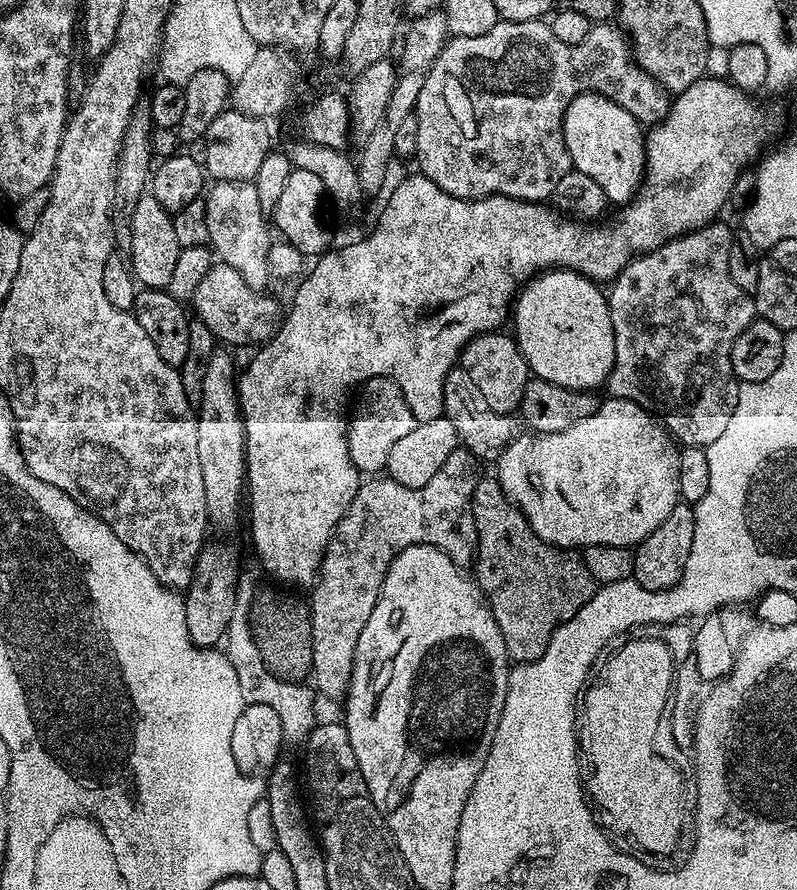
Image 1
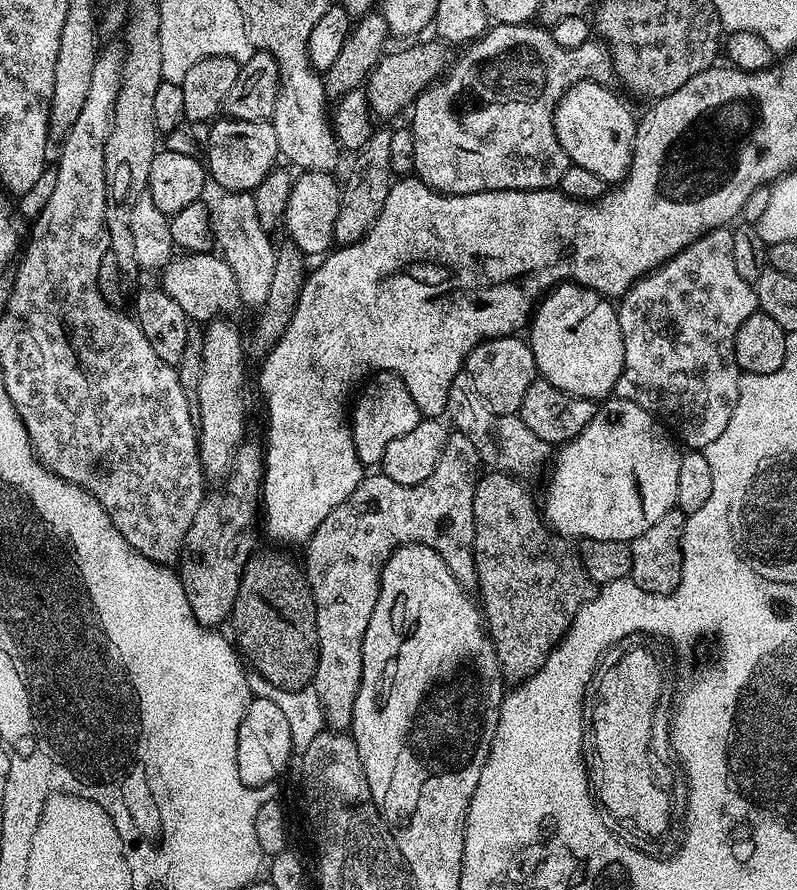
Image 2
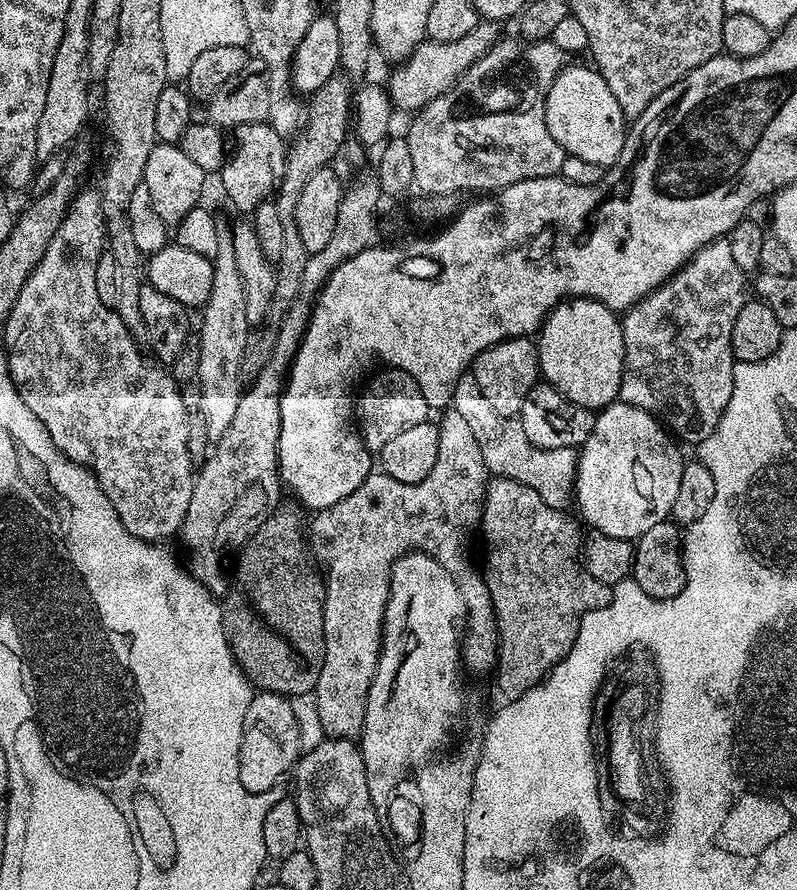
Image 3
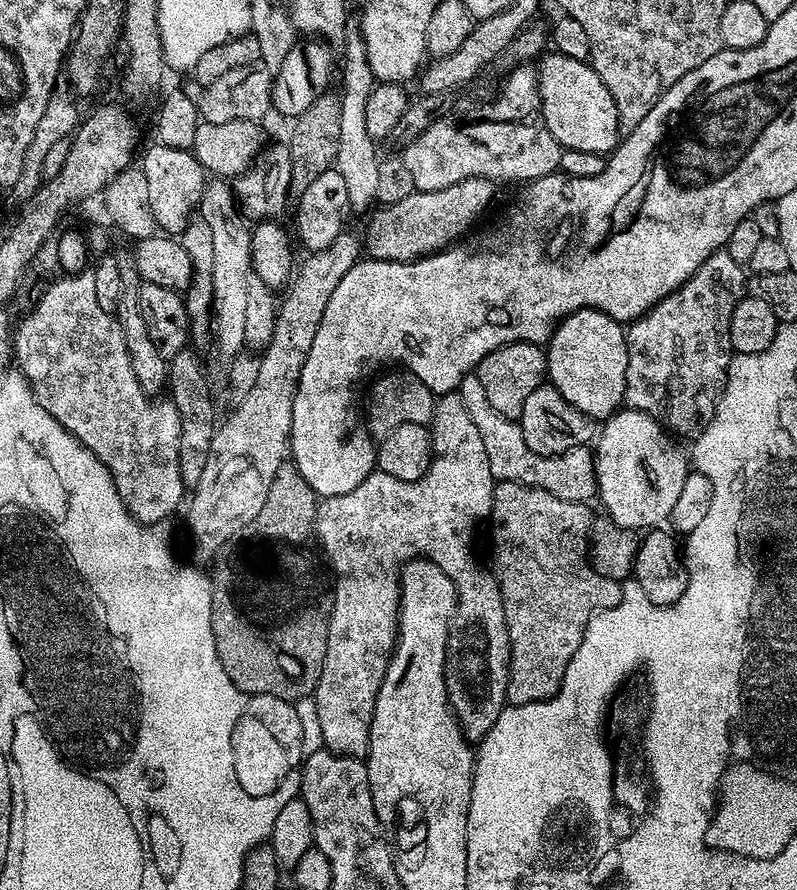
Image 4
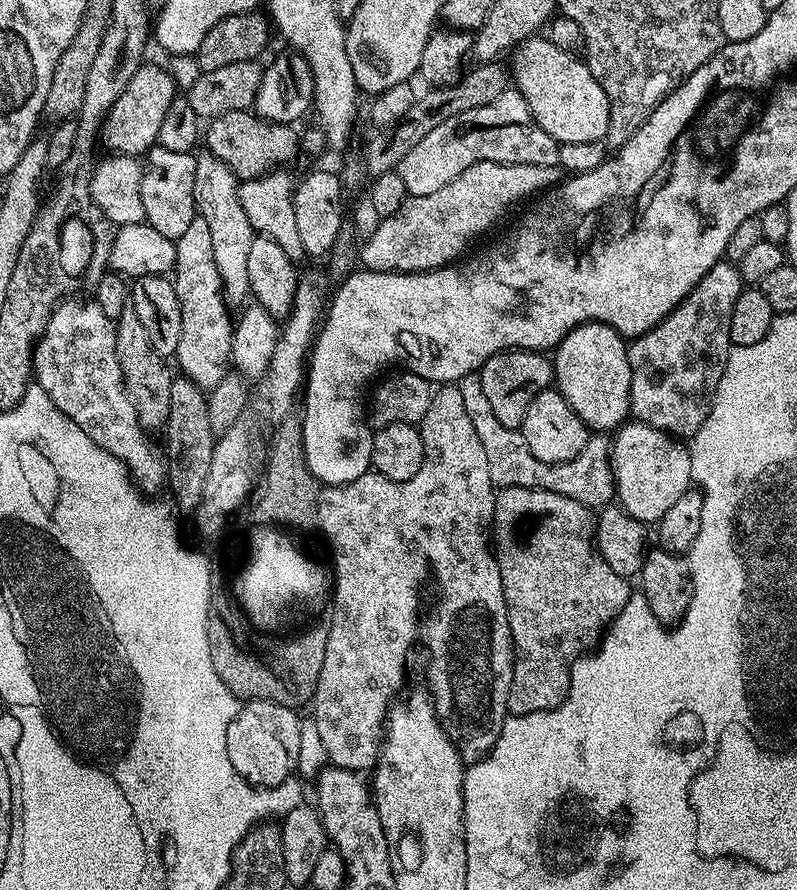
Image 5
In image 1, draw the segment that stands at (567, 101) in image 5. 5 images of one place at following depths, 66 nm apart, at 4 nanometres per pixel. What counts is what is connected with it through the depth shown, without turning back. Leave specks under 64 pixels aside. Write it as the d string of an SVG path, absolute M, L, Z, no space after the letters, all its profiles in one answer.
M599 92L575 96L564 115L564 141L573 169L590 174L613 205L627 204L640 189L644 166L648 162L646 136L640 121L635 120L617 100L606 98Z

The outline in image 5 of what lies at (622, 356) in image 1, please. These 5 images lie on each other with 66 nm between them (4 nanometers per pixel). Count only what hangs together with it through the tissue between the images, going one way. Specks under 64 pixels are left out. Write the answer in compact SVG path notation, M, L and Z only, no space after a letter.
M735 263L710 266L702 282L665 320L628 344L631 415L639 423L654 426L673 438L691 438L706 422L716 387L730 362L730 314L734 314L734 302L738 302L741 290L740 269Z

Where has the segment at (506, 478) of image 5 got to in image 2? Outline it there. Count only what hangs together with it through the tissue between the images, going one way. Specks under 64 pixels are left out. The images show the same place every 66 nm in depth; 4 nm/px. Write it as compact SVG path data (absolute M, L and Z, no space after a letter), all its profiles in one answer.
M460 371L448 391L447 415L452 416L455 431L461 432L470 442L474 442L474 450L478 450L481 465L489 469L506 472L510 476L525 478L532 476L544 463L547 465L553 459L553 445L547 444L519 415L499 416L486 406L484 399L474 390L468 373Z

